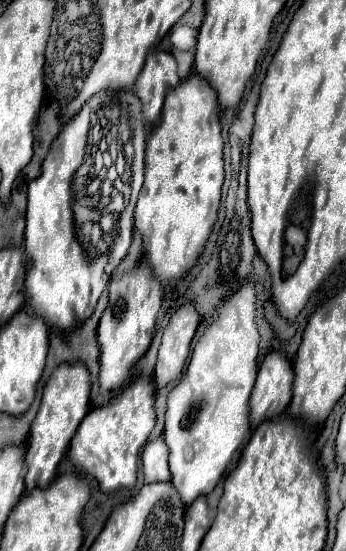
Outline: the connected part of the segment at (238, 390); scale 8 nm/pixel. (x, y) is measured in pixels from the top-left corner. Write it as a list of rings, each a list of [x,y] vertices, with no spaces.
[[[244,284],[242,290],[222,302],[208,330],[200,336],[190,356],[190,362],[180,382],[168,394],[164,440],[170,450],[170,474],[172,484],[180,492],[184,504],[192,504],[198,496],[208,496],[220,482],[234,452],[246,442],[250,434],[250,394],[258,372],[258,326],[256,326],[256,292],[252,284]]]

